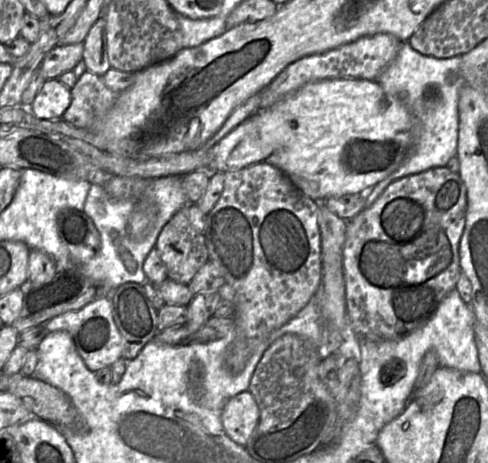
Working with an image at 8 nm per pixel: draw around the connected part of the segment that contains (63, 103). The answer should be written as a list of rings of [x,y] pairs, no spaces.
[[[57,78],[46,80],[30,105],[30,111],[39,119],[60,120],[71,102],[71,89]]]

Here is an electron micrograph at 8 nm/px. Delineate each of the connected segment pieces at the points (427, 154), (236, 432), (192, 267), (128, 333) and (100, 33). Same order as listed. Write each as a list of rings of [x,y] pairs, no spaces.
[[[402,42],[396,58],[374,79],[387,93],[399,98],[408,108],[414,118],[414,145],[408,158],[402,165],[379,181],[366,193],[366,206],[374,203],[382,192],[394,181],[405,176],[417,174],[435,167],[446,167],[448,161],[456,157],[458,144],[458,101],[459,91],[466,84],[461,73],[461,56],[451,58],[435,58],[423,55],[412,48],[409,42]]]
[[[249,391],[230,398],[222,411],[221,422],[227,436],[245,447],[259,421],[259,408]]]
[[[188,208],[180,209],[160,232],[155,249],[167,269],[167,279],[189,285],[199,269],[208,262],[209,254],[205,235],[196,231],[190,223]]]
[[[128,283],[112,297],[113,317],[122,336],[123,357],[133,360],[158,334],[158,311],[147,298],[143,285]]]
[[[101,16],[90,28],[84,42],[82,60],[88,71],[102,76],[109,69],[106,18]]]

